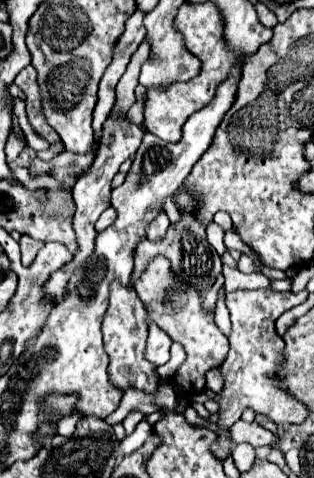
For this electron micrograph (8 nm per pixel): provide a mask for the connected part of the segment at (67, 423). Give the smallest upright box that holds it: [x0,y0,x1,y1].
[58,413,84,435]

